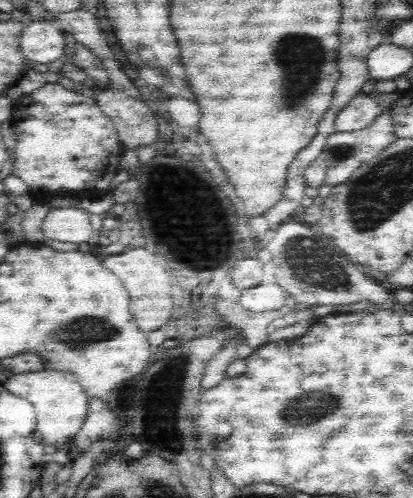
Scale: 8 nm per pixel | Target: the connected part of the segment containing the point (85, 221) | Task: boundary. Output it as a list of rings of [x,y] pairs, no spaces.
[[[51,208],[42,223],[44,239],[59,243],[85,243],[92,234],[90,213],[82,208]]]

